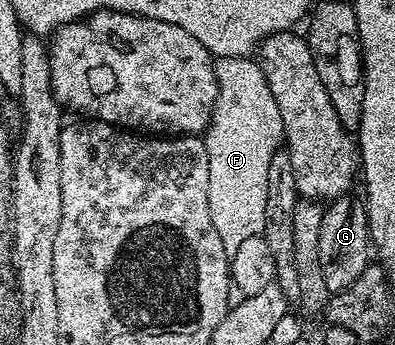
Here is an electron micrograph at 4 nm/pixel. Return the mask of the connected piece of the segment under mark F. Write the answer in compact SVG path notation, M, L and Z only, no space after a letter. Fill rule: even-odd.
M253 57L215 58L214 71L218 91L210 125L204 131L209 156L208 212L212 216L212 228L216 228L224 248L232 252L245 239L261 235L264 228L264 204L268 204L268 164L272 164L272 156L279 153L284 135L280 108L276 108L272 88L261 65Z

